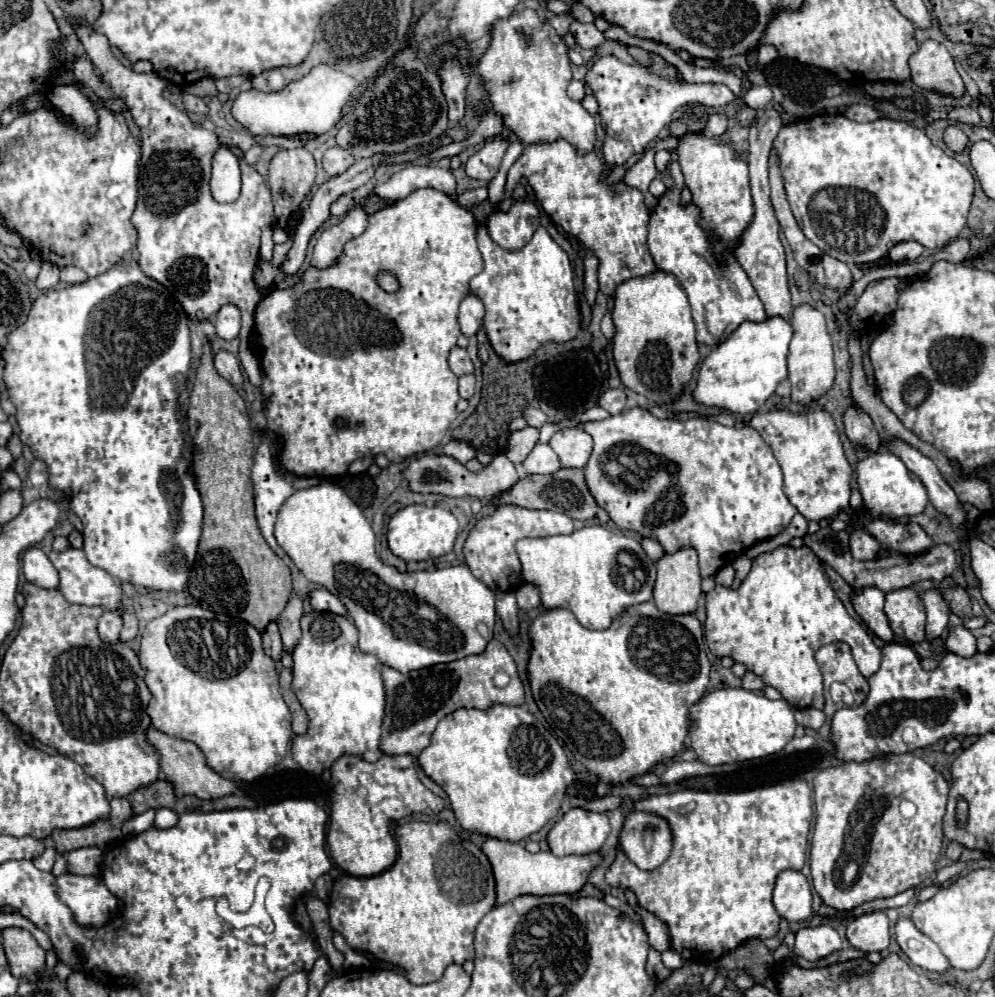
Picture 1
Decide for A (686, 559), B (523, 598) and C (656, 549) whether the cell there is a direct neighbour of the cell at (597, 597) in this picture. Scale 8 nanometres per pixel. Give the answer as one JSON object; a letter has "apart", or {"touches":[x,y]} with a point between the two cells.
{"A":{"touches":[655,580]},"B":{"touches":[537,589]},"C":{"touches":[645,551]}}

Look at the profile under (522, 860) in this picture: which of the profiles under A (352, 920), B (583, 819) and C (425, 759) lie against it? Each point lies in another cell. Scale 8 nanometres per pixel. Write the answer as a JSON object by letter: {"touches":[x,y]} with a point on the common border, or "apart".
{"A":{"touches":[493,873]},"B":{"touches":[571,854]},"C":{"touches":[503,839]}}

